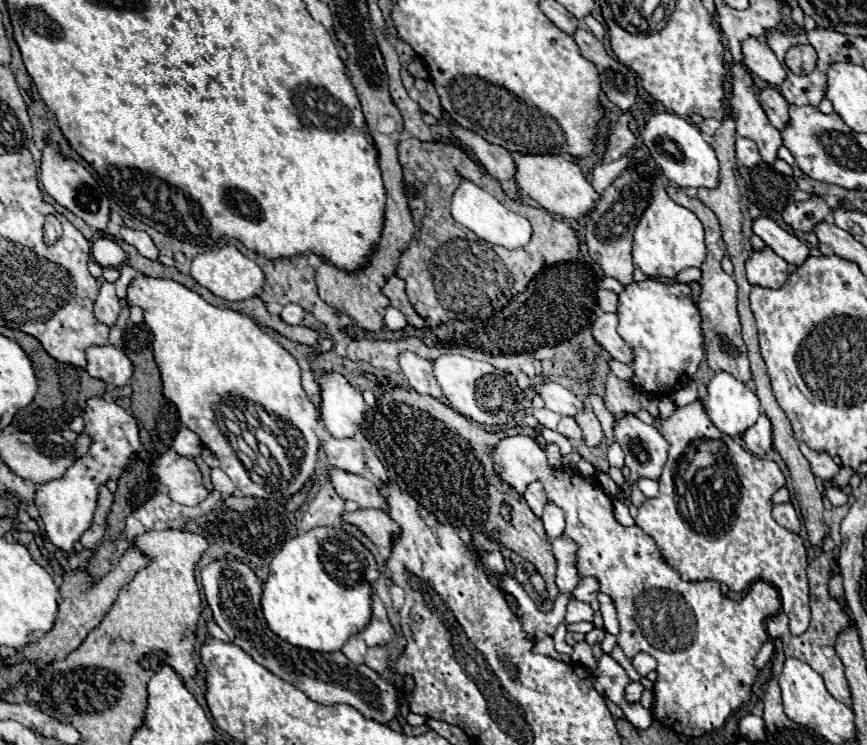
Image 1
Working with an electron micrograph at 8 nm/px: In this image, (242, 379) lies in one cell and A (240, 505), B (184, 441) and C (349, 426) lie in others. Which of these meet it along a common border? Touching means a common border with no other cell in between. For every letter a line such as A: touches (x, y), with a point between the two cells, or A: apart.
A: touches (249, 496)
B: touches (195, 434)
C: touches (318, 412)

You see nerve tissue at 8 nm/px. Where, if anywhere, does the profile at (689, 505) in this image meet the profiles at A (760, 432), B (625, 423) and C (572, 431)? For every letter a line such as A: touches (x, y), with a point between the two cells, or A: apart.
A: touches (748, 450)
B: touches (666, 454)
C: apart

